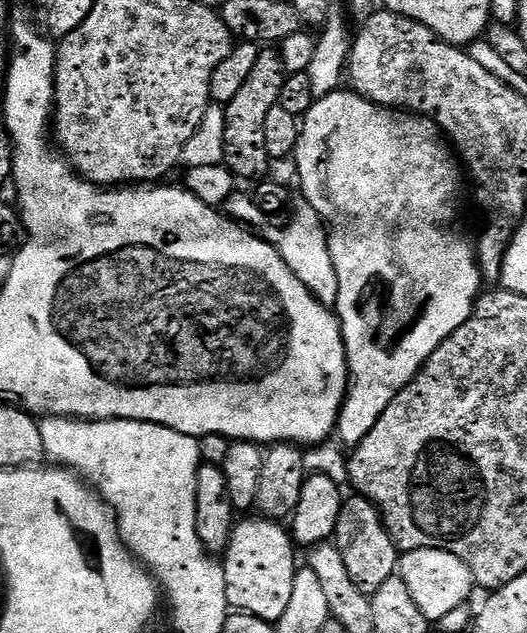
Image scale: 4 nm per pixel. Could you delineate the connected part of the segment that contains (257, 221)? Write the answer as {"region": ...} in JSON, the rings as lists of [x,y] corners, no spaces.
{"region":[[[238,194],[232,195],[226,201],[225,212],[232,221],[238,222],[242,227],[259,234],[261,233],[264,240],[268,240],[270,244],[275,245],[276,250],[285,258],[285,262],[289,266],[289,270],[293,270],[293,274],[297,274],[297,278],[301,278],[301,282],[305,282],[313,295],[319,299],[329,309],[334,309],[337,302],[337,294],[339,287],[337,286],[337,270],[333,266],[333,258],[329,250],[329,242],[327,241],[327,229],[321,223],[319,215],[317,215],[306,202],[299,202],[294,205],[293,211],[290,213],[291,220],[284,219],[280,228],[274,228],[274,223],[265,223],[265,217],[259,213],[259,208],[255,204],[254,199]]]}

